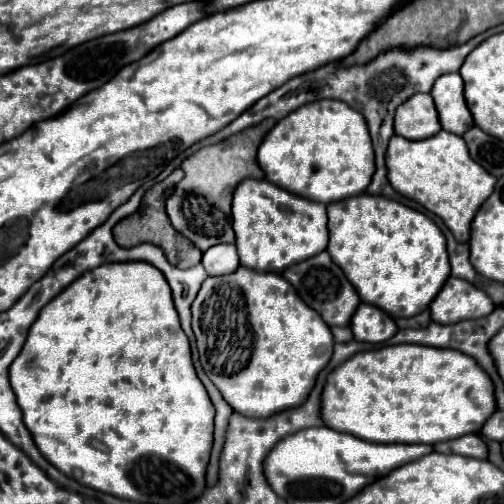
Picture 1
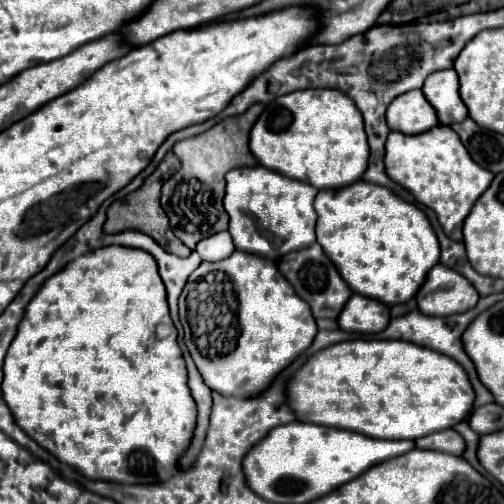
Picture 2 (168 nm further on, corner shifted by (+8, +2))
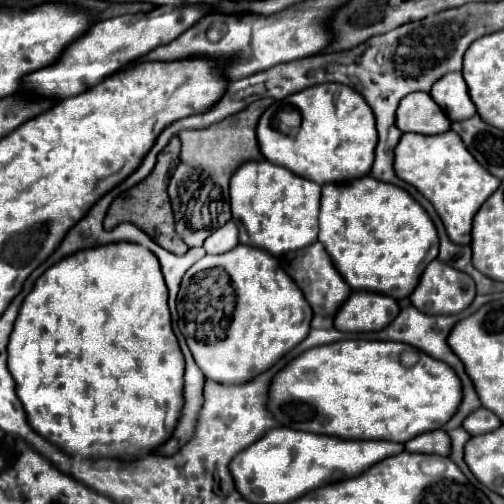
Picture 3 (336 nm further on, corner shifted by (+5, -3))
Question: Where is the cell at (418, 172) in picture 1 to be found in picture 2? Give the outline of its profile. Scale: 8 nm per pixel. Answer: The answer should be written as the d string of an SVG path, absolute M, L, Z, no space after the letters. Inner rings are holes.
M436 126L414 136L390 132L386 140L384 164L394 182L406 186L418 198L418 202L438 214L438 222L450 240L462 240L464 218L494 178L492 172L468 156L468 150L450 126Z

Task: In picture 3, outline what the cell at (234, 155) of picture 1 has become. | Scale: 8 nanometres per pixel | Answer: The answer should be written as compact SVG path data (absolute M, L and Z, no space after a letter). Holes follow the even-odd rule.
M259 99L255 103L251 103L247 109L207 127L201 131L181 131L179 139L181 139L181 163L175 169L171 181L169 181L169 199L173 205L173 213L175 213L175 231L181 237L181 241L187 247L201 247L203 241L215 233L215 229L221 229L221 225L225 225L227 221L231 221L231 209L229 209L229 179L231 175L247 161L259 161L263 159L259 147L257 147L257 137L255 137L255 127L259 117L263 115L263 111L271 105L271 99Z

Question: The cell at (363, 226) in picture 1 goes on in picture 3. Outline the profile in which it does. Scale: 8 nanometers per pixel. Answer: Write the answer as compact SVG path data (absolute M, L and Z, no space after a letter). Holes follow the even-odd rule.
M361 177L349 183L323 185L319 243L355 291L373 291L405 299L413 293L423 269L437 257L437 229L425 209L403 189Z

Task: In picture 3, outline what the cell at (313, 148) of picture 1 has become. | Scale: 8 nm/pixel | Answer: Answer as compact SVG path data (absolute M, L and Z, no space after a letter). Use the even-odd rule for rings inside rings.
M339 83L320 84L287 97L285 103L301 113L301 125L295 135L287 135L273 127L271 111L261 115L257 141L267 161L315 181L317 185L341 183L369 175L377 145L375 115L357 91Z

